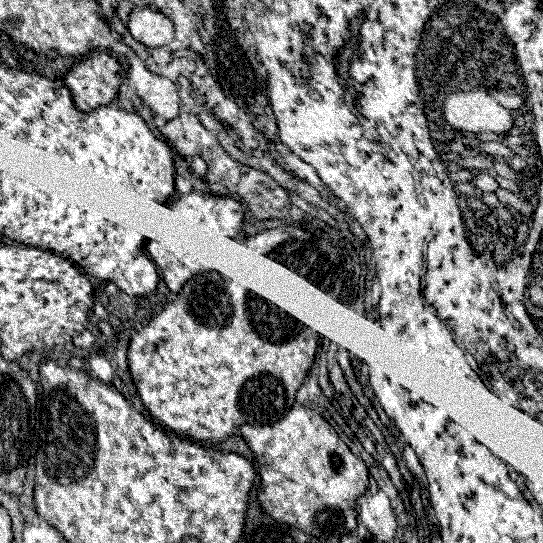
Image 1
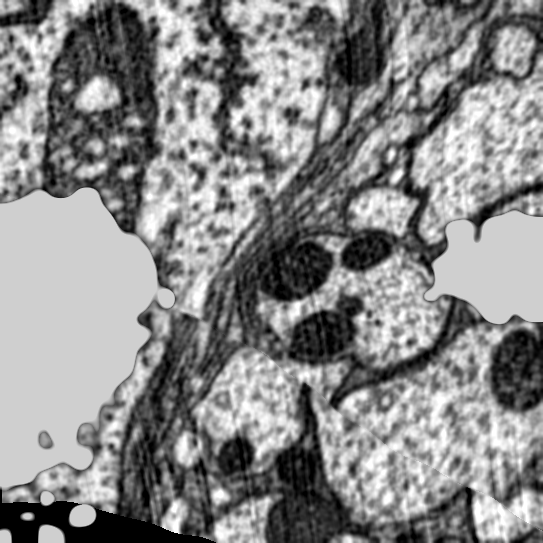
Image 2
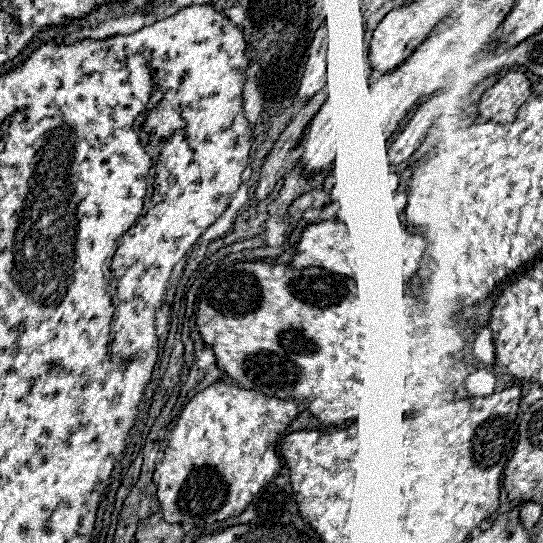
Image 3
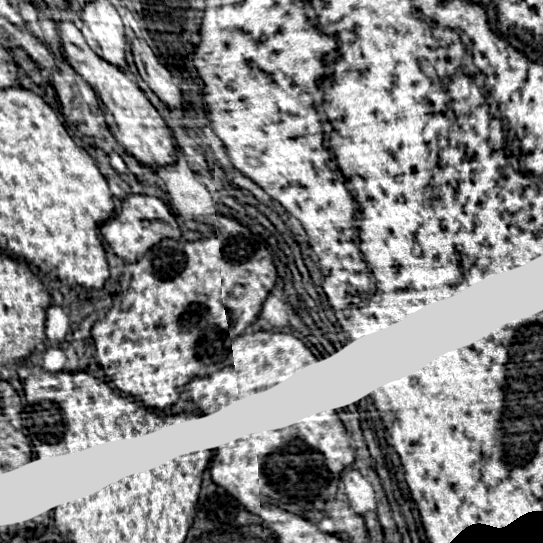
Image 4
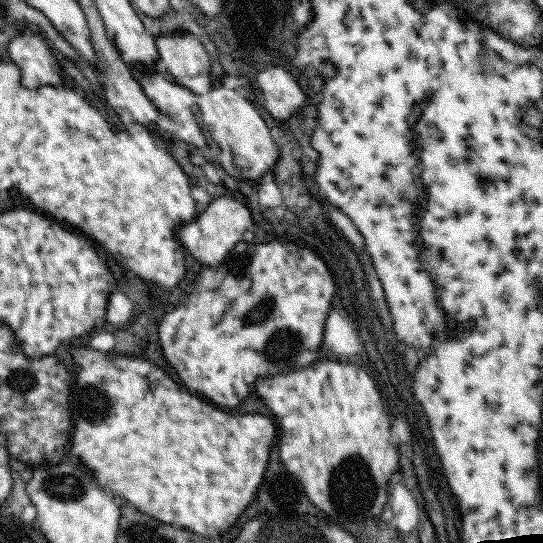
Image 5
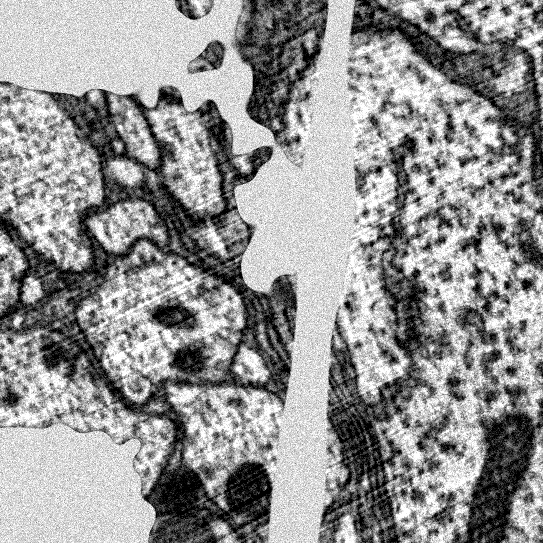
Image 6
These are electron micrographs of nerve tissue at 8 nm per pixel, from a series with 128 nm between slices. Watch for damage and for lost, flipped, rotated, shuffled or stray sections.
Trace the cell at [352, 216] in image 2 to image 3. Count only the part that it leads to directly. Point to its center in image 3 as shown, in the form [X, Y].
[331, 246]

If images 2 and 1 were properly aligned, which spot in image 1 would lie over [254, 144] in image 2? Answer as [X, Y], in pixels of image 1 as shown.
[351, 151]

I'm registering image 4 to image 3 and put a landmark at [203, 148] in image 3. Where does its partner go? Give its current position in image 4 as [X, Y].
[243, 88]

